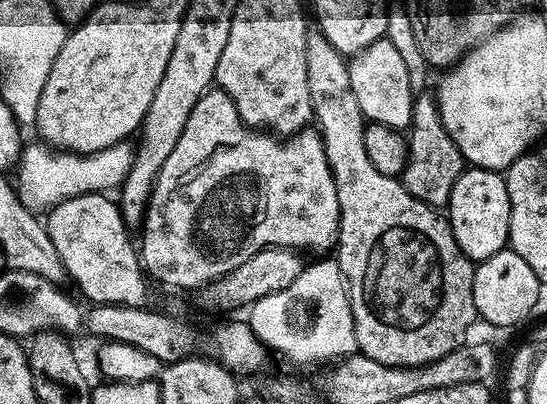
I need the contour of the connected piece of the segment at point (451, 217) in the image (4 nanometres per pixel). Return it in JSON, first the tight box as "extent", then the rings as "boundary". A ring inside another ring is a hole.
{"extent":[445,169,509,262],"boundary":[[[464,169],[463,175],[453,184],[453,192],[445,207],[445,217],[451,224],[451,234],[461,252],[472,262],[485,261],[493,252],[501,252],[508,245],[509,192],[506,177],[498,170]]]}

